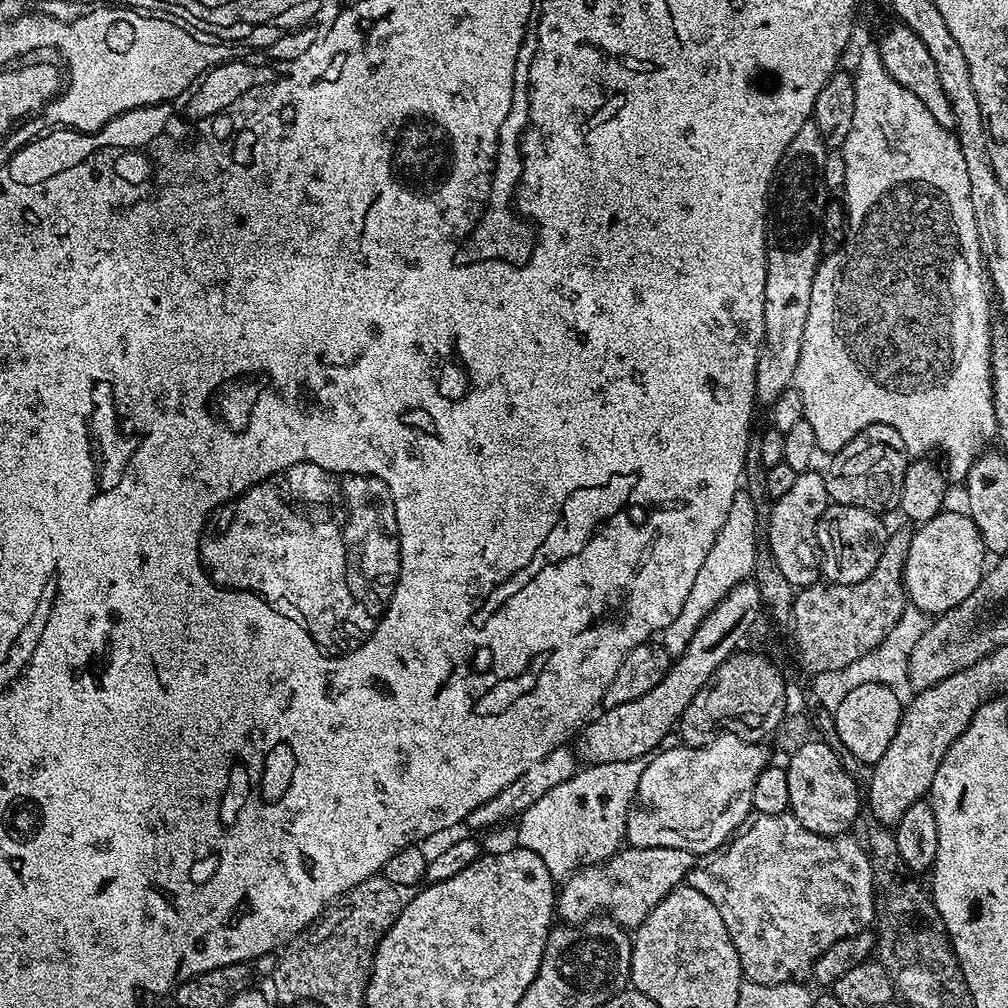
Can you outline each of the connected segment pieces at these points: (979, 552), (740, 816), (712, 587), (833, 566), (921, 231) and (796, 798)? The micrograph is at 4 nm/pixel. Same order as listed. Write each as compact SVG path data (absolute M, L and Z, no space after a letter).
M941 510L937 516L912 532L910 554L906 554L904 590L907 599L920 612L939 614L966 602L976 592L986 571L986 549L972 517L960 512Z
M722 732L701 748L681 746L657 751L648 760L646 770L642 770L642 778L638 778L638 790L632 799L624 831L627 843L633 848L666 846L693 854L715 852L723 848L737 830L745 827L752 812L754 782L758 782L758 774L762 774L762 770L770 763L764 746L763 743Z
M737 494L734 502L730 502L730 514L726 514L726 522L722 522L722 530L718 530L718 538L714 538L714 546L710 546L710 554L706 554L706 562L702 562L702 567L698 569L694 586L690 586L690 594L686 597L686 606L682 606L678 618L674 618L674 622L670 622L670 626L666 626L663 630L662 647L668 651L669 657L675 658L684 653L690 638L694 638L694 632L710 614L710 610L714 610L714 606L718 606L718 602L722 602L726 594L734 590L734 586L745 583L751 577L748 575L756 568L756 504L750 497L744 495Z
M829 503L817 524L818 546L823 556L822 576L827 583L862 582L862 578L866 578L866 574L878 566L878 558L882 558L882 550L890 535L889 529L884 529L880 520L883 519L870 510Z
M872 46L872 48L861 50L860 57L856 60L856 72L854 71L852 85L854 86L854 126L850 126L850 134L846 138L842 149L846 158L846 182L842 189L842 200L847 211L847 232L844 243L834 253L836 264L821 263L819 272L814 274L814 290L810 290L810 318L806 318L806 334L802 334L802 354L798 354L798 370L796 371L794 387L802 392L804 420L810 422L810 426L813 427L816 446L821 453L835 454L841 452L862 429L868 428L872 424L890 424L894 430L898 430L898 434L902 434L902 442L906 442L906 450L913 457L927 457L937 448L938 451L944 452L945 461L943 460L943 463L946 465L947 479L952 482L955 482L955 480L964 482L968 479L968 471L972 469L976 457L981 455L988 446L984 444L993 443L996 434L994 402L992 401L992 367L990 366L990 346L992 345L992 330L994 327L994 321L992 321L994 300L990 295L990 281L986 275L984 255L978 242L978 226L974 222L974 206L970 206L970 178L966 174L966 158L962 158L960 143L956 140L955 135L949 129L938 126L938 122L934 122L933 116L930 115L930 110L926 110L926 106L922 106L922 102L918 102L918 98L914 98L914 94L910 94L910 90L906 90L906 86L898 86L898 82L894 82L894 78L890 78L890 74L886 74L886 66L882 66L879 47Z
M805 739L786 761L786 779L790 789L790 812L814 834L842 836L862 812L862 788L844 769L841 753L820 740Z

